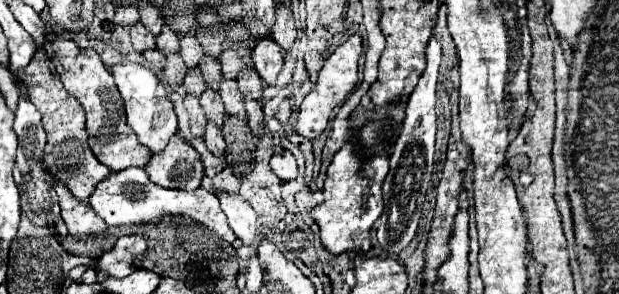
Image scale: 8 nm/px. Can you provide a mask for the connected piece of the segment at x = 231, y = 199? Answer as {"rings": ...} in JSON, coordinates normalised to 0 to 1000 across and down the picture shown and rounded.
{"rings":[[[346,646],[346,660],[352,667],[352,680],[359,694],[359,714],[362,714],[365,741],[368,741],[368,762],[378,782],[378,796],[397,837],[404,837],[407,816],[410,816],[410,796],[414,796],[414,741],[417,741],[417,728],[384,660],[372,660],[372,653],[362,653],[362,646]]]}

